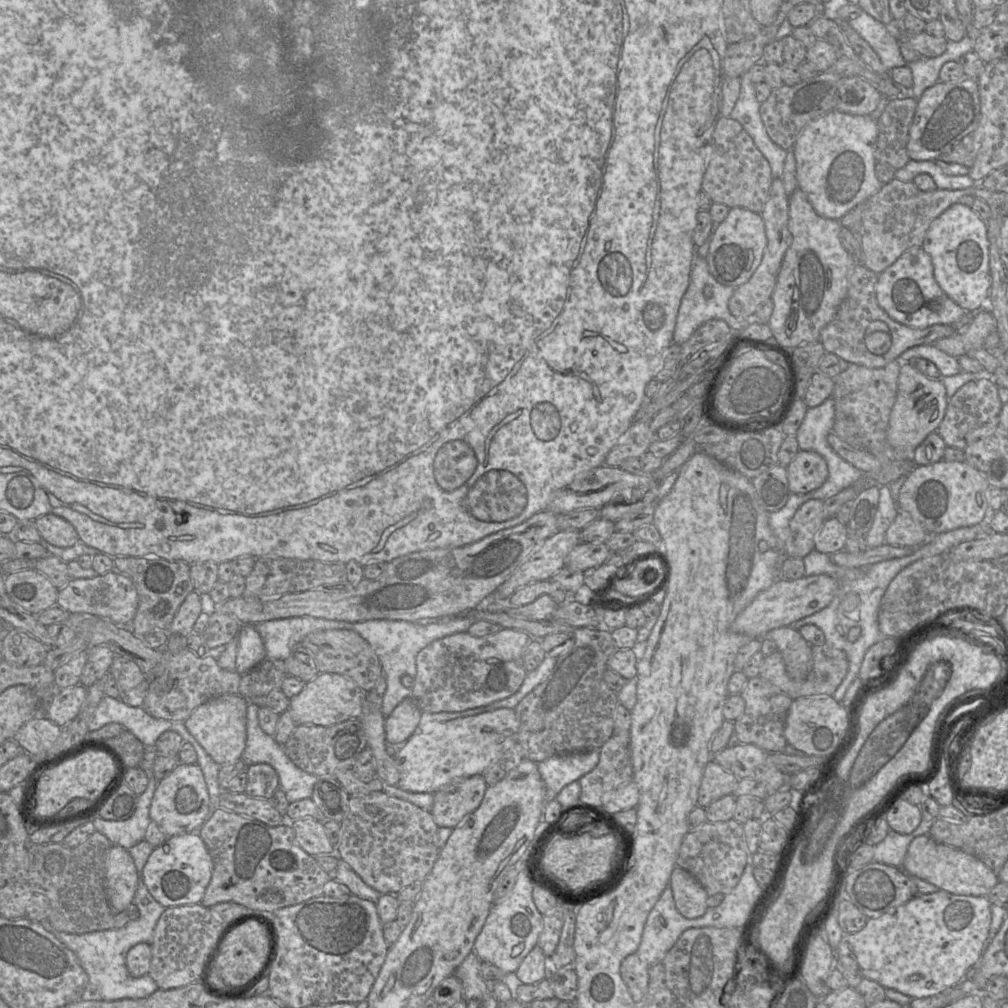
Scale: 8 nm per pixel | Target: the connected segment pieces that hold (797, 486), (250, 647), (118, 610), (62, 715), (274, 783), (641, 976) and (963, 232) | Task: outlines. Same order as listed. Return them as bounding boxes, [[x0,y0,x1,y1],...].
[[786,450,828,494],[236,624,266,676],[57,571,138,626],[46,684,87,727],[245,763,279,799],[619,953,649,1003],[921,204,991,312]]

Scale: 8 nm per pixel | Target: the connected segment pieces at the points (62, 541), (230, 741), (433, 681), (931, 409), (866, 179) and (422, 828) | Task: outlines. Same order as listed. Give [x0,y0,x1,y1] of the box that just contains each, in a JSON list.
[[34,514,80,548],[184,693,248,766],[413,629,531,712],[887,362,948,450],[792,109,884,220],[336,790,437,894]]

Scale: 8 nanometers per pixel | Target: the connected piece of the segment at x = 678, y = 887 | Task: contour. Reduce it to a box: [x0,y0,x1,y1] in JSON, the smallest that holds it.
[670,866,709,919]

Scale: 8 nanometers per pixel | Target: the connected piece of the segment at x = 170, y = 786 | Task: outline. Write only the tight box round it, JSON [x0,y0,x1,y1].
[149,763,211,836]

